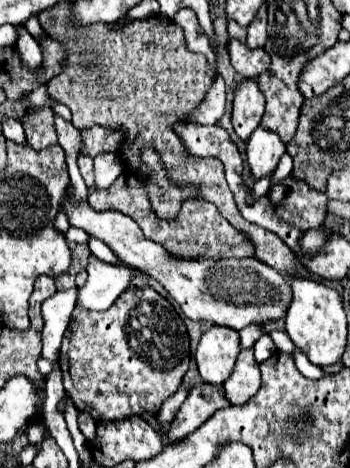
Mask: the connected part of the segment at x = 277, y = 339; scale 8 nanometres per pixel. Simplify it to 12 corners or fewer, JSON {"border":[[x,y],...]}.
{"border":[[272,331],[270,337],[282,353],[294,353],[294,343],[284,331]]}

